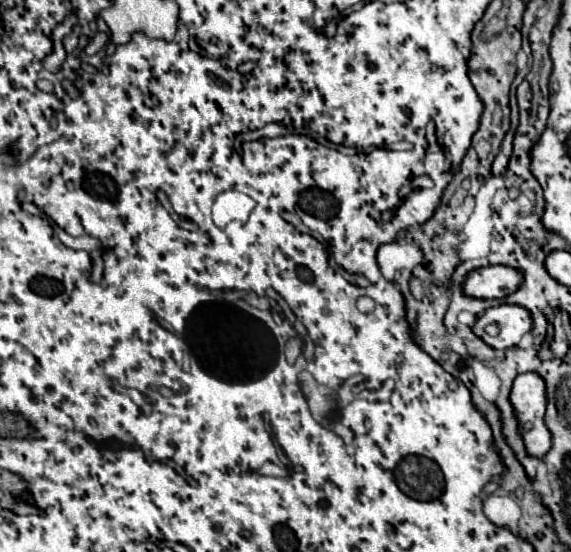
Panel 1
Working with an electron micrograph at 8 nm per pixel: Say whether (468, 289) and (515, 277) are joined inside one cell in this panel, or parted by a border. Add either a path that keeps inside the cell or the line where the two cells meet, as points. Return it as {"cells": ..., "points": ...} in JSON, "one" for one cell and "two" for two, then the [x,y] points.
{"cells":"one","points":[[491,284]]}

